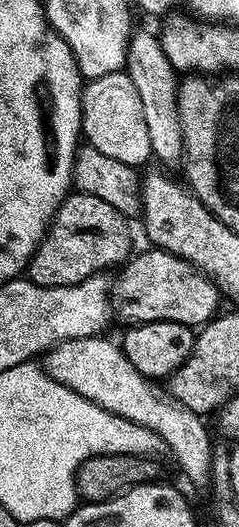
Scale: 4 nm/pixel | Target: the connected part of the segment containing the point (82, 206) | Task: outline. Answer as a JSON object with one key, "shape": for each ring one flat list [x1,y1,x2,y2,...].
{"shape":[[84,192,68,193,56,210,42,242,28,261,28,279,34,284,53,286,76,285,89,277,122,265,132,251,126,217,109,202]]}

